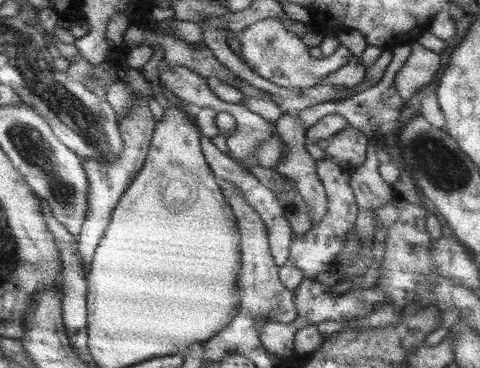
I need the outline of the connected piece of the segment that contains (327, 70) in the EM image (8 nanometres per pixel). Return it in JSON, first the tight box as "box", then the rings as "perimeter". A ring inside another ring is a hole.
{"box":[237,18,352,89],"perimeter":[[[279,18],[258,20],[237,35],[241,41],[240,58],[243,63],[257,75],[287,89],[309,89],[319,86],[324,77],[344,67],[352,56],[346,46],[339,44],[335,52],[328,57],[311,57],[301,38],[287,30]]]}

